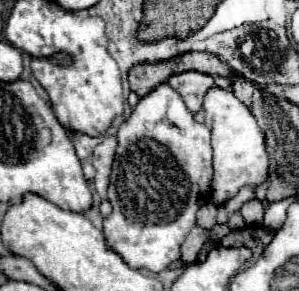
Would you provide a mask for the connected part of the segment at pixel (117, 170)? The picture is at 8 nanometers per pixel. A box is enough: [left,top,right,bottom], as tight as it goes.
[104,83,212,273]

